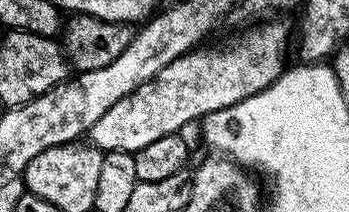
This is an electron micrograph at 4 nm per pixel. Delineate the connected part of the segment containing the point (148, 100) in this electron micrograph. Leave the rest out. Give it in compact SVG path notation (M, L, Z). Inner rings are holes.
M268 18L263 22L253 23L248 26L241 36L236 36L229 42L225 48L204 48L197 47L191 52L185 52L184 55L170 62L150 82L138 86L126 98L114 102L98 122L86 133L87 139L100 149L101 152L130 152L135 154L142 150L142 146L150 146L150 142L155 142L158 138L166 138L183 133L184 124L195 125L197 122L209 116L214 110L226 110L226 106L234 106L262 90L266 90L275 80L286 71L284 64L284 47L288 44L288 28L283 24L283 19Z

